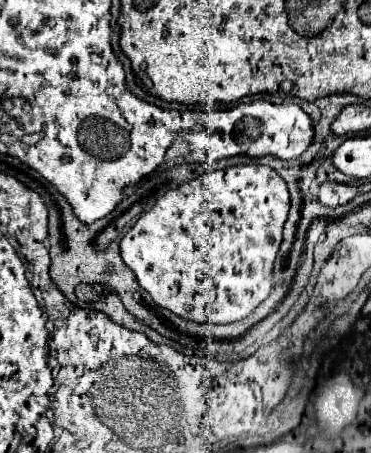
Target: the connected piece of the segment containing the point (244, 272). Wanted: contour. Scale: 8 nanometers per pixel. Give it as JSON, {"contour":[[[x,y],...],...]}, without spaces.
{"contour":[[[234,165],[210,171],[170,189],[148,213],[140,215],[120,241],[120,255],[158,307],[198,323],[234,323],[250,315],[274,289],[272,271],[288,209],[286,181],[266,165]]]}

